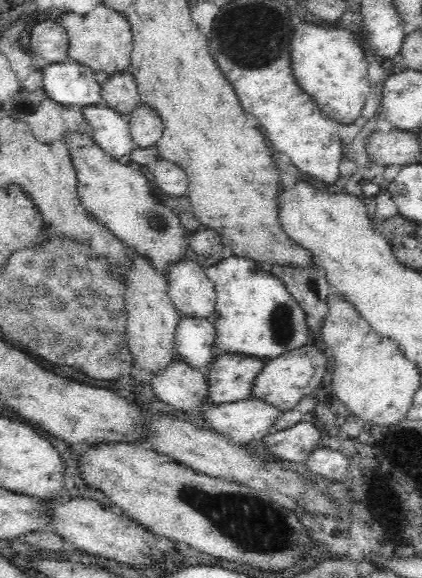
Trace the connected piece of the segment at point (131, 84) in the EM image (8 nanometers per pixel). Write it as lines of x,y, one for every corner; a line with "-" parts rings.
116,72
109,75
101,84
101,94
105,105
119,111
123,116
142,106
132,72

